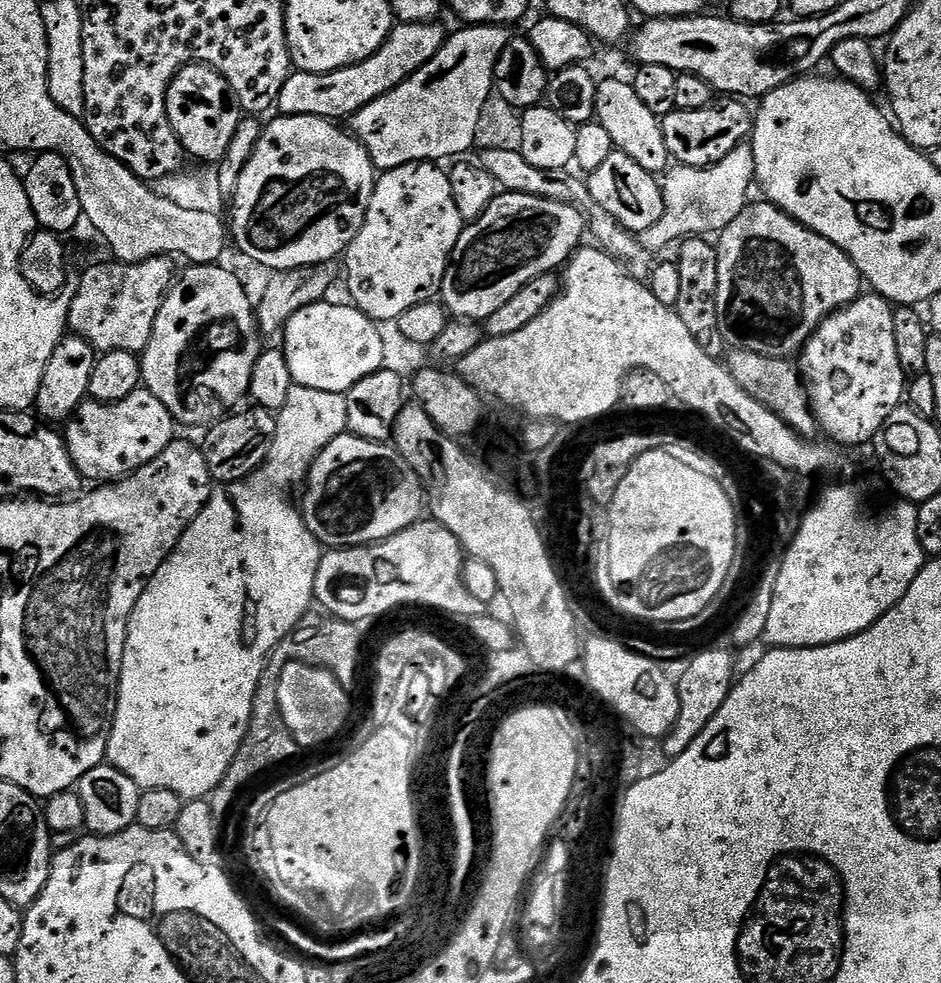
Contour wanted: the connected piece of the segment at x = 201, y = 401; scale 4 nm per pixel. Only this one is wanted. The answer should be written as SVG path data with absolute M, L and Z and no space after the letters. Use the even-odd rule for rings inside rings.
M219 263L185 267L184 280L177 279L168 291L162 310L158 310L150 342L140 356L143 387L170 410L177 425L189 424L199 430L224 419L243 396L249 395L254 366L262 351L262 333L256 323L253 297L252 300L248 297L243 282L234 273L220 267Z

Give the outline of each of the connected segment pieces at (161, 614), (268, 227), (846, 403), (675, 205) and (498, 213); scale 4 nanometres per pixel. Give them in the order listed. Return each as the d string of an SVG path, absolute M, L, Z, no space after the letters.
M302 385L293 386L286 402L278 410L274 446L262 467L251 476L238 481L237 484L225 484L222 490L213 491L206 507L184 531L176 548L164 559L154 578L150 578L142 598L138 598L138 606L134 606L128 623L126 650L122 654L118 706L112 723L112 733L108 739L106 760L112 767L130 777L140 789L174 790L174 794L178 794L187 802L211 797L214 789L222 782L222 778L226 778L242 746L244 735L248 732L248 723L254 706L254 694L258 690L258 682L262 678L268 657L278 645L285 643L292 633L301 627L304 620L302 618L307 614L308 607L313 607L314 604L316 575L320 566L322 545L316 535L304 524L301 509L291 504L292 488L299 489L307 481L308 472L312 468L312 463L318 458L318 454L322 454L322 450L330 446L334 438L345 435L347 432L345 393L323 393L322 390L308 389Z
M277 115L276 120L263 125L260 133L260 141L242 174L238 178L238 186L235 192L231 193L232 200L232 224L230 220L230 236L250 259L256 264L261 264L267 270L279 270L285 272L291 268L309 268L315 264L326 264L343 257L349 246L354 242L354 238L362 230L366 210L370 206L370 198L376 189L378 179L378 169L372 164L370 154L360 145L360 141L352 135L351 131L340 129L339 123L331 120L324 120L320 116L281 116Z
M862 294L853 304L827 316L798 356L817 425L844 446L877 439L906 400L906 373L894 340L894 308L883 296L871 295Z
M743 144L736 147L722 160L709 168L692 168L673 165L663 175L663 214L648 230L639 235L639 241L650 254L680 241L724 232L731 222L747 207L750 188L755 185L755 147Z
M501 191L488 205L483 205L476 219L465 227L452 252L452 261L440 286L439 299L455 319L483 322L499 310L530 278L538 278L547 272L563 269L572 258L572 253L581 247L584 232L586 236L586 217L579 208L566 202L558 202L541 196Z

